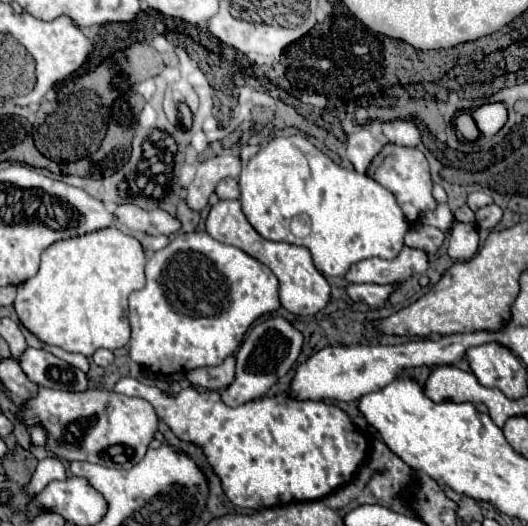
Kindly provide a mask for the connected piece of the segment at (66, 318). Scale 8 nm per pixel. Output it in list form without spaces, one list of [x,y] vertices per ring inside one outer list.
[[[106,227],[52,243],[38,273],[18,285],[16,313],[46,345],[90,357],[96,349],[120,349],[130,339],[128,295],[144,287],[146,255],[140,241],[118,227]]]

